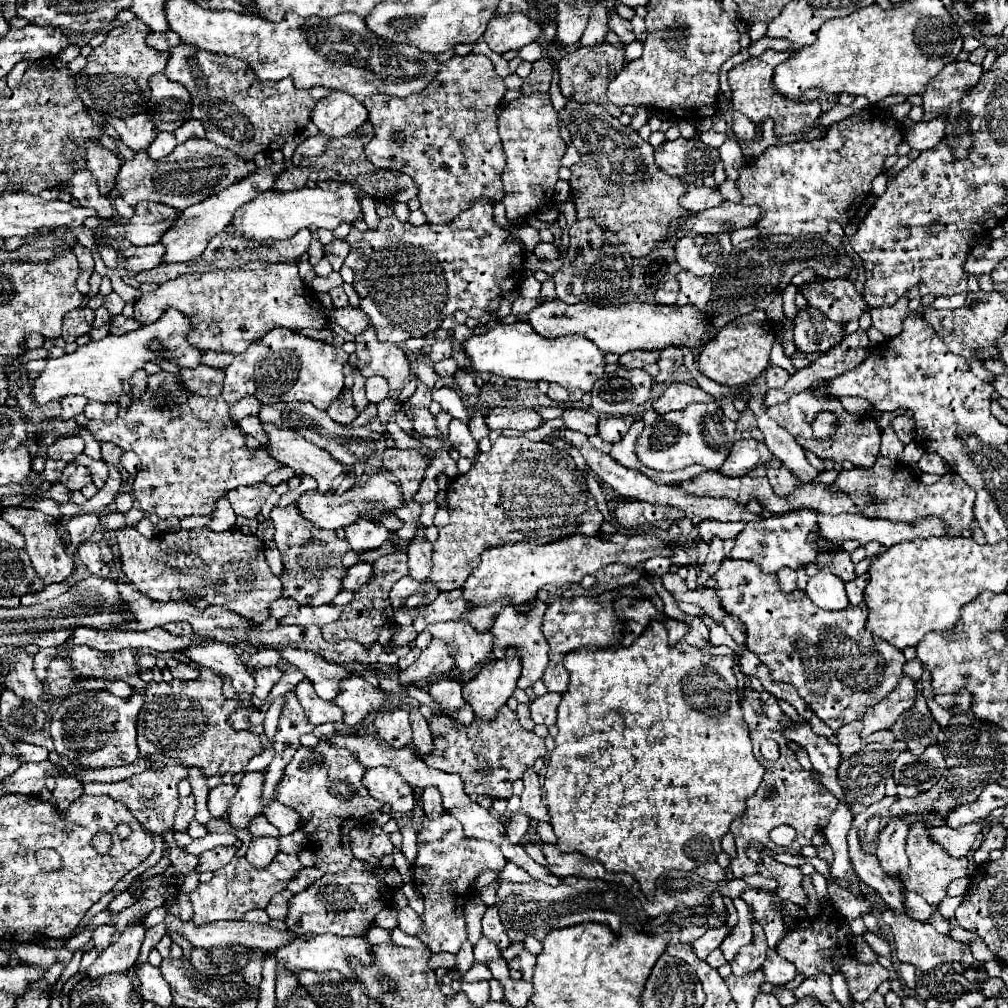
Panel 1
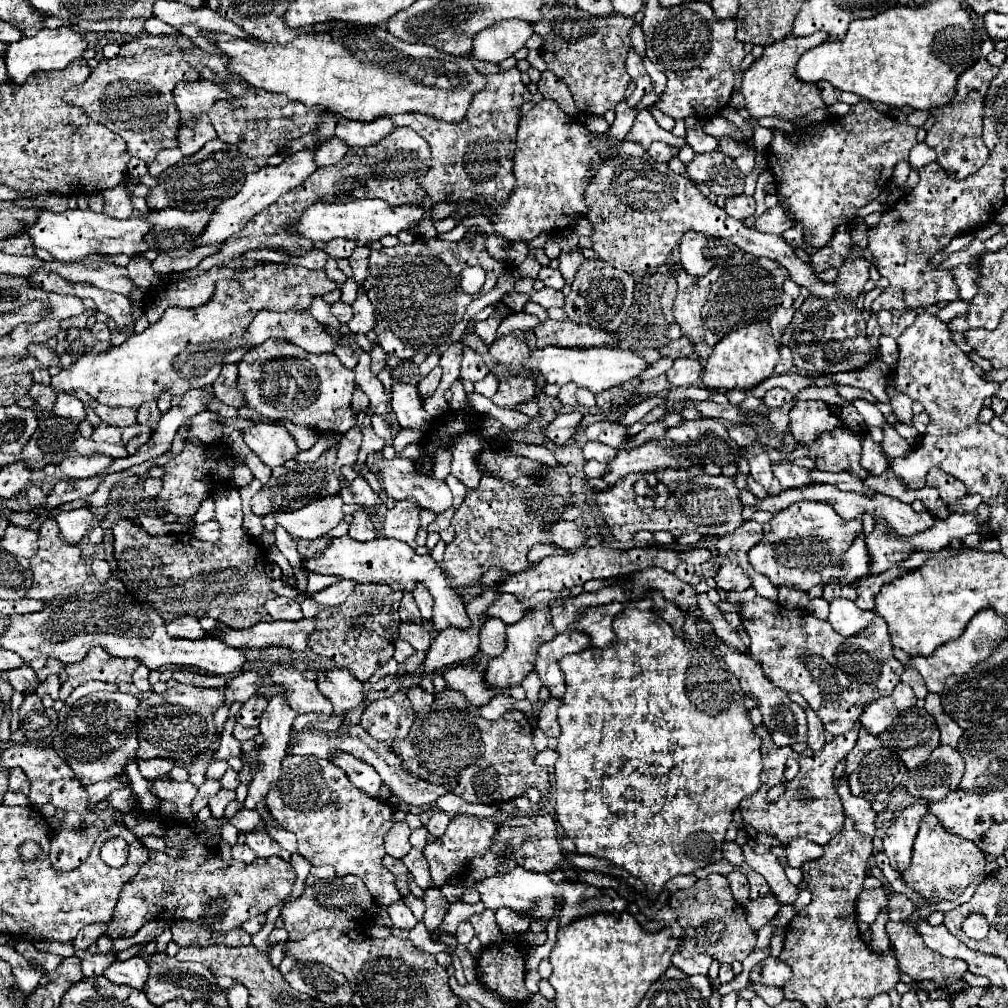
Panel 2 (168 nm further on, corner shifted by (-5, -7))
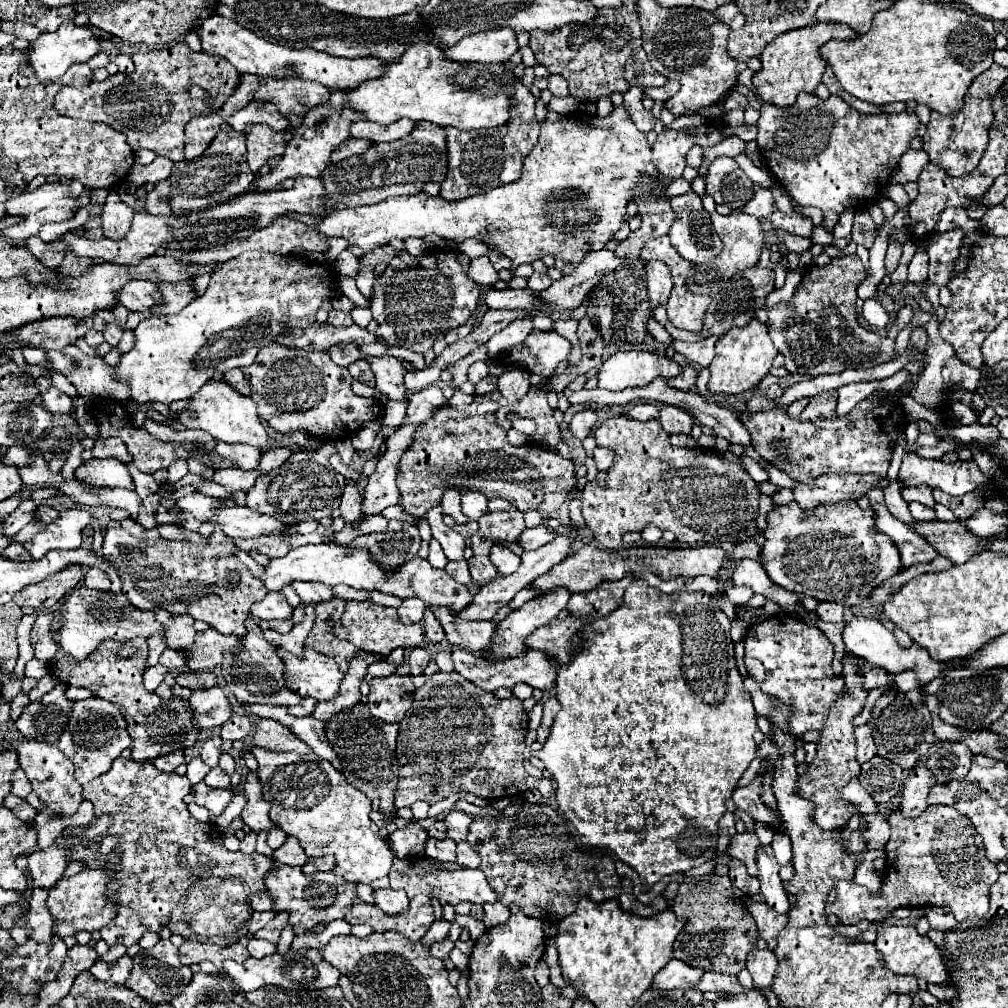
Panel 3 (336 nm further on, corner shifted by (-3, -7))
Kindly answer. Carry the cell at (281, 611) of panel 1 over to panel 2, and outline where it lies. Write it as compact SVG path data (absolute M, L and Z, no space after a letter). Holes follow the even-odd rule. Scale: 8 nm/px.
M288 597L268 599L264 607L272 619L282 619L282 621L300 621L302 619L300 605Z

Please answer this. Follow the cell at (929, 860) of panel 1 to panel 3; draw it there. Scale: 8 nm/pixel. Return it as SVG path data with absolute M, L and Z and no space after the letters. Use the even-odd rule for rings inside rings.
M936 805L928 807L920 817L908 819L902 817L900 811L894 811L888 817L888 823L892 827L892 837L886 843L886 865L882 873L882 887L878 895L872 895L866 887L854 883L854 881L840 881L836 885L836 901L826 907L826 915L836 915L840 923L844 925L858 925L858 921L878 921L876 913L890 915L894 909L900 907L950 907L958 921L966 919L988 919L988 903L990 903L990 887L998 879L996 865L986 857L984 843L980 835L976 835L976 829L970 825L970 819L964 817L954 807Z

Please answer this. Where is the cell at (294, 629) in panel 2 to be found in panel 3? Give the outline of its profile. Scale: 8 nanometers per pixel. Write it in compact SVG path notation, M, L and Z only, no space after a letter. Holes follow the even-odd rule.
M216 629L196 633L192 647L184 649L186 651L186 667L190 671L212 669L222 663L222 653L228 647L234 647L236 643L240 643L240 639L236 635L222 635Z

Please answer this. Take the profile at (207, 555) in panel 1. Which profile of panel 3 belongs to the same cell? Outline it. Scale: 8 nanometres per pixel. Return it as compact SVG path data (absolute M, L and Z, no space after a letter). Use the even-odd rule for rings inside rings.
M122 519L122 521L108 521L106 533L104 533L104 543L102 543L102 555L114 559L118 575L122 579L122 593L134 605L136 609L148 609L156 611L160 607L172 611L172 615L192 615L194 619L206 621L210 627L214 627L220 633L228 635L244 635L244 615L250 613L250 605L264 599L268 591L264 591L260 579L256 579L244 563L238 561L238 557L232 555L234 545L228 543L228 537L216 527L216 533L210 537L210 545L194 545L190 541L166 541L158 535L156 529L144 529L140 523L132 519ZM234 569L240 573L240 583L236 587L228 587L226 577L228 571Z

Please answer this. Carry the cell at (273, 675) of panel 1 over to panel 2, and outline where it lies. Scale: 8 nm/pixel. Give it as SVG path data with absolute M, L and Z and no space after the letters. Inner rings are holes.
M276 693L270 701L268 701L268 707L264 709L262 717L260 717L260 733L264 735L264 743L260 745L258 749L258 773L254 773L254 779L248 787L248 797L246 797L246 803L244 807L246 809L256 809L258 803L266 801L266 795L270 793L272 785L278 781L280 777L280 765L286 757L286 745L288 745L288 733L290 733L290 727L292 727L292 721L298 717L296 711L292 711L292 707L288 705L286 701L286 695L284 693Z

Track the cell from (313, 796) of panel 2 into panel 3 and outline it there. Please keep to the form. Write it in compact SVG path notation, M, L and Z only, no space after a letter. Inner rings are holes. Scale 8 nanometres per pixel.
M252 747L258 761L258 775L264 785L264 799L272 805L270 819L284 833L298 839L308 857L336 855L334 873L352 883L364 883L372 889L390 887L388 871L392 865L390 847L378 835L378 827L370 821L372 803L368 797L346 783L344 775L328 761L318 761L316 753L274 753L270 749Z

